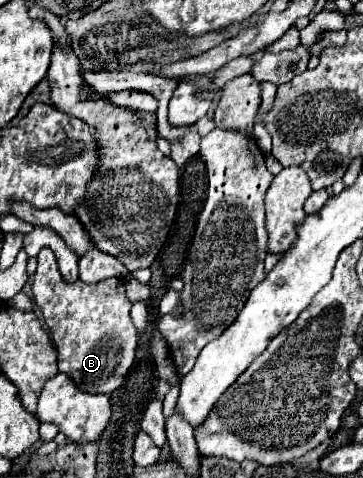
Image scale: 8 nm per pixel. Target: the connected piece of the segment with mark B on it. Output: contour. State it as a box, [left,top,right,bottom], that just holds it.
[32,248,138,392]

